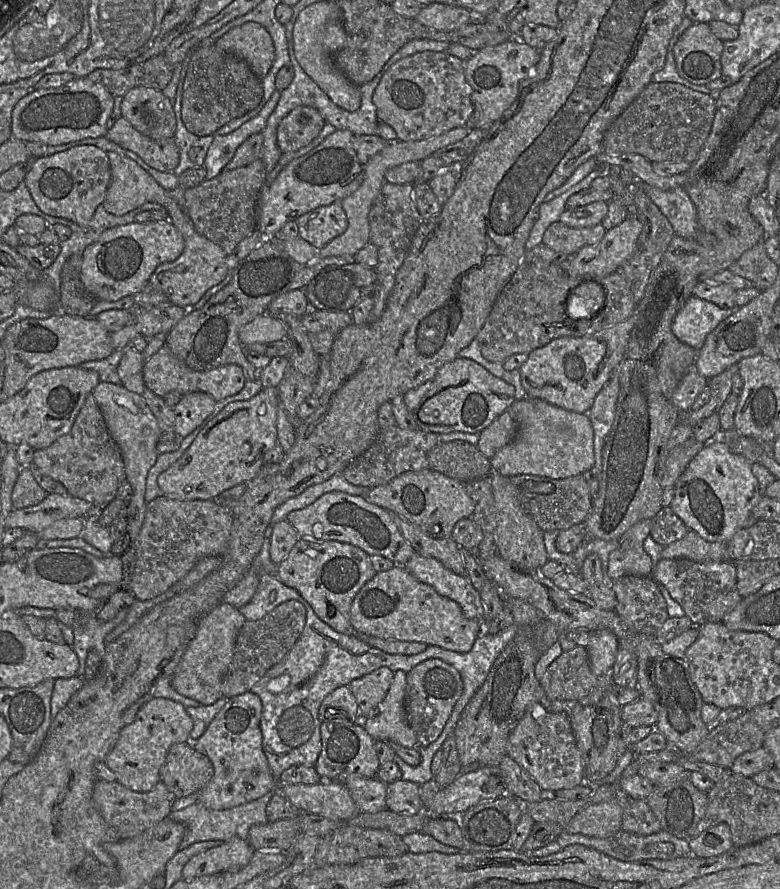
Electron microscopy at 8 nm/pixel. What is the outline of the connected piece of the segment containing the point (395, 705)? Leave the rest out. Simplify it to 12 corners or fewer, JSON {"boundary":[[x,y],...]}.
{"boundary":[[406,672],[362,719],[375,741],[417,747],[405,715]]}

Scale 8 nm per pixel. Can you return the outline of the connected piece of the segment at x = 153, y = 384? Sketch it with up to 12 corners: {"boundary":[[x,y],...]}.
{"boundary":[[166,345],[145,360],[146,388],[160,397],[199,391],[217,402],[240,392],[235,364],[192,370]]}

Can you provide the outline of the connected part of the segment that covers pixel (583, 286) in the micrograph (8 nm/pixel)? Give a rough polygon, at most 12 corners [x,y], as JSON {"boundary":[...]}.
{"boundary":[[585,279],[570,292],[567,314],[591,318],[602,309],[605,290]]}

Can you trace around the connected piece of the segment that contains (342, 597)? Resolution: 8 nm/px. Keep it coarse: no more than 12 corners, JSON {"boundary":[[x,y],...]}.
{"boundary":[[300,537],[276,567],[337,632],[388,654],[425,643],[359,634],[353,599],[376,573],[367,553]]}

